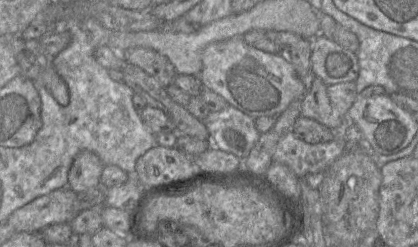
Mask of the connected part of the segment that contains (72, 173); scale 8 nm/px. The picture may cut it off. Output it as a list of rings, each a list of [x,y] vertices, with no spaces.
[[[89,151],[80,152],[69,170],[68,187],[77,195],[99,187],[103,168],[97,155]]]

